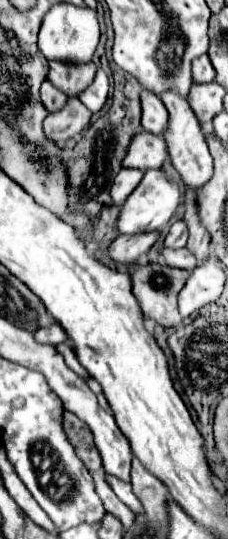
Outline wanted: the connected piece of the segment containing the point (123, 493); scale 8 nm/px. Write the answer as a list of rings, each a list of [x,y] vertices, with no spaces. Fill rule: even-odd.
[[[104,474],[104,476],[106,476],[106,482],[110,484],[110,488],[114,488],[116,496],[118,496],[132,512],[140,512],[140,510],[142,510],[142,508],[140,508],[140,502],[136,500],[136,496],[134,496],[134,492],[132,492],[130,482],[124,482],[124,480],[120,480],[120,478],[112,476],[112,474]]]

